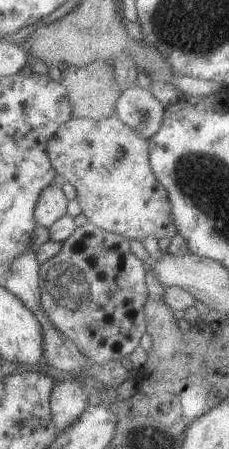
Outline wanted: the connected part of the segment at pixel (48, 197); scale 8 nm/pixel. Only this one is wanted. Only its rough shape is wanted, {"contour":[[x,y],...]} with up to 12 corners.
{"contour":[[63,186],[42,192],[35,216],[49,228],[69,213]]}

